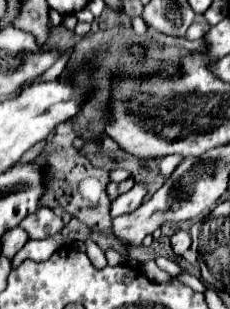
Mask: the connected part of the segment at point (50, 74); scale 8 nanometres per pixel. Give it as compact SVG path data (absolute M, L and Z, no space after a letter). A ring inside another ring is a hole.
M68 49L68 51L66 51L66 57L61 57L50 69L38 76L34 80L34 83L53 81L58 78L68 62L70 51L72 51L72 49Z

